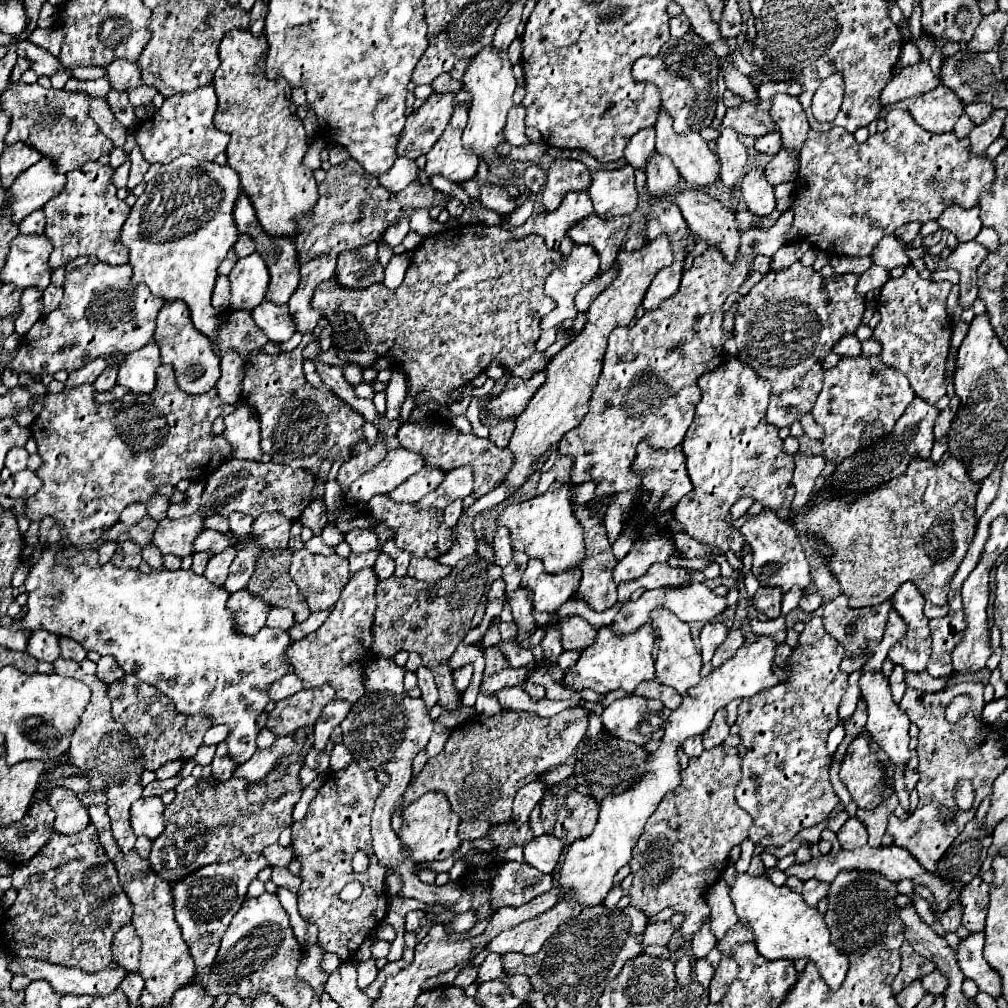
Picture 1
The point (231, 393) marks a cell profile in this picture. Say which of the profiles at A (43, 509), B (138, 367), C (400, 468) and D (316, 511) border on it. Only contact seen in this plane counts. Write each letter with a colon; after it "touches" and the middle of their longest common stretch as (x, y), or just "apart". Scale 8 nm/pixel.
A: touches (223, 399)
B: apart
C: apart
D: apart

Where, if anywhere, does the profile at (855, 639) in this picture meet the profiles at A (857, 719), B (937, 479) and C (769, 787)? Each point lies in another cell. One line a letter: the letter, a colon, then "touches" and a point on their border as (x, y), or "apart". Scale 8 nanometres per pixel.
A: apart
B: touches (862, 607)
C: touches (836, 641)

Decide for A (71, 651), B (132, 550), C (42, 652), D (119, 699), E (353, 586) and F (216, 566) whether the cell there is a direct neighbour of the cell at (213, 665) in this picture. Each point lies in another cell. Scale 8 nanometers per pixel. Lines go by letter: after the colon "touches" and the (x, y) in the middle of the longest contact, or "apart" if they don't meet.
A: touches (75, 640)
B: touches (122, 567)
C: touches (46, 631)
D: touches (170, 698)
E: touches (286, 657)
F: touches (212, 582)

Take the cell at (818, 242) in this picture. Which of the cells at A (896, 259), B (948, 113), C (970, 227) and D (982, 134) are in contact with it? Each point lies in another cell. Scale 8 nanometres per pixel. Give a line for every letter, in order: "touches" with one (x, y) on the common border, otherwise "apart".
A: touches (878, 242)
B: touches (923, 127)
C: touches (957, 206)
D: touches (972, 148)

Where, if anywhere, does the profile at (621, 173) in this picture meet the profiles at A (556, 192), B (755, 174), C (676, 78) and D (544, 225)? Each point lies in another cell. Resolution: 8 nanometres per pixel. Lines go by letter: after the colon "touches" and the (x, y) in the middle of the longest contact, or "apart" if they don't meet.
A: touches (590, 181)
B: apart
C: apart
D: touches (591, 200)

